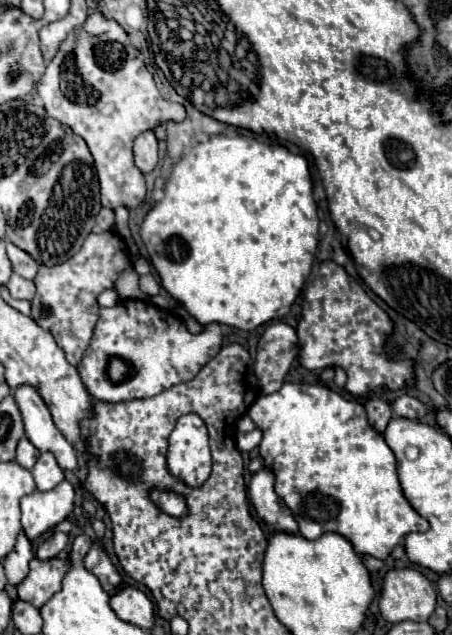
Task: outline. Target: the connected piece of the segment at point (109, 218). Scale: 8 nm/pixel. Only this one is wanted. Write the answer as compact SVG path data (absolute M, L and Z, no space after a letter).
M103 208L103 210L97 214L97 218L95 218L93 232L105 232L105 230L111 230L111 228L113 228L113 222L115 222L113 210L111 210L111 208Z

